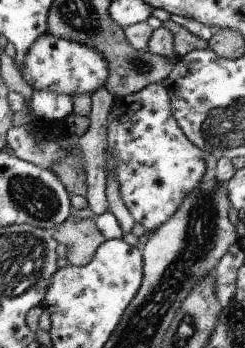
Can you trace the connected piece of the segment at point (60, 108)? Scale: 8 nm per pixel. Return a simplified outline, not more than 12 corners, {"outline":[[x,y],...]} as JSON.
{"outline":[[34,91],[29,108],[39,120],[73,113],[69,95]]}

